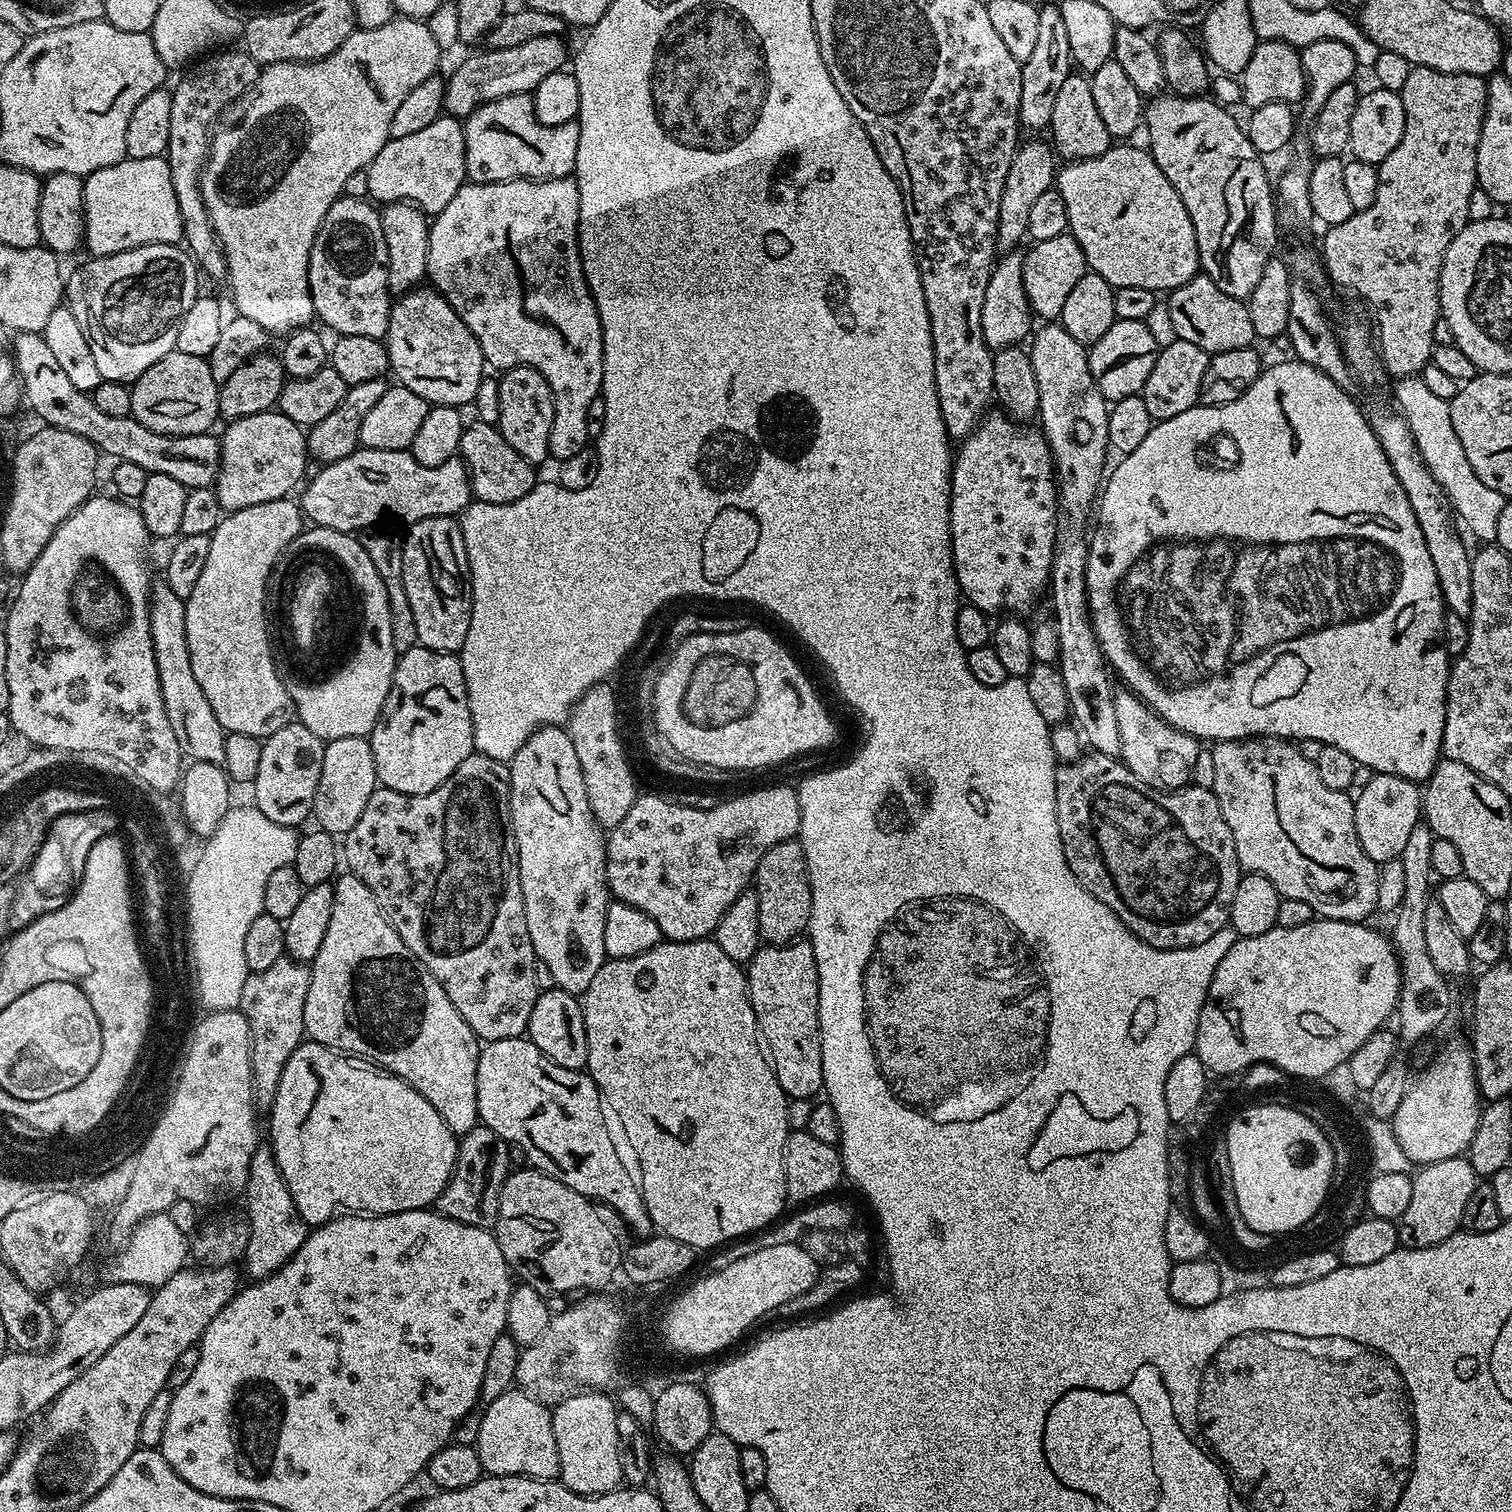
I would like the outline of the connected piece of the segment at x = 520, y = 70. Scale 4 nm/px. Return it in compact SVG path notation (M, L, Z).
M543 36L542 38L532 38L530 42L522 42L522 46L510 46L509 48L488 48L484 52L476 52L473 56L468 56L452 72L452 77L447 77L444 85L444 112L449 116L457 118L467 118L473 110L480 107L481 104L506 98L507 96L517 96L520 92L532 93L542 82L542 78L561 71L564 64L569 63L570 52L563 44L560 36Z

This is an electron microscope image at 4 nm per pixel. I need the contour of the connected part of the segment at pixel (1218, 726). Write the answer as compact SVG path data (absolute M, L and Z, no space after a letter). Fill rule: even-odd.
M1287 358L1287 359L1288 359L1288 360L1284 360L1284 361L1282 361L1282 362L1281 362L1281 364L1276 364L1276 365L1274 365L1274 366L1273 366L1273 368L1268 368L1268 367L1265 367L1265 368L1264 368L1264 369L1263 369L1263 371L1261 371L1261 374L1260 374L1260 376L1259 376L1259 377L1258 377L1258 378L1254 378L1254 382L1253 382L1253 383L1252 383L1252 385L1250 385L1250 387L1248 387L1248 388L1247 388L1247 390L1246 390L1246 391L1245 391L1245 392L1243 392L1243 393L1242 393L1242 394L1241 394L1241 396L1239 396L1239 397L1238 397L1238 398L1234 398L1234 402L1226 402L1226 403L1225 403L1225 404L1223 404L1223 405L1222 405L1222 406L1218 406L1218 407L1217 407L1217 408L1210 408L1210 407L1207 407L1207 406L1197 406L1197 407L1194 407L1194 408L1191 408L1191 409L1190 409L1190 410L1186 410L1186 414L1178 414L1178 418L1170 418L1170 419L1169 419L1169 420L1161 420L1161 421L1159 421L1159 422L1156 422L1156 423L1153 423L1153 425L1152 425L1152 429L1151 429L1151 430L1150 430L1150 434L1146 434L1146 439L1145 439L1145 440L1144 440L1144 441L1142 441L1142 442L1141 442L1141 443L1140 443L1140 444L1139 444L1139 445L1138 445L1138 450L1134 450L1134 451L1133 451L1133 452L1129 452L1129 453L1127 453L1127 455L1125 455L1125 456L1124 456L1124 457L1123 457L1123 459L1121 459L1121 460L1124 460L1124 461L1122 461L1122 462L1121 462L1121 464L1120 464L1120 465L1118 465L1118 466L1117 466L1117 468L1116 468L1116 469L1114 469L1114 470L1113 470L1113 472L1112 472L1112 469L1111 469L1111 472L1110 472L1110 475L1109 475L1109 476L1108 476L1108 477L1107 477L1107 480L1106 480L1106 483L1105 483L1105 484L1104 484L1104 485L1103 485L1103 488L1102 488L1102 491L1101 491L1101 492L1100 492L1100 493L1099 493L1099 496L1098 496L1098 507L1097 507L1097 508L1096 508L1096 509L1095 509L1095 512L1094 512L1094 527L1093 527L1093 528L1092 528L1092 529L1091 529L1091 532L1090 532L1090 539L1089 539L1089 542L1088 542L1088 561L1087 561L1087 562L1086 562L1086 590L1087 590L1087 591L1088 591L1088 613L1089 613L1089 614L1090 614L1090 615L1091 615L1091 616L1092 616L1092 629L1093 629L1093 630L1094 630L1094 634L1095 634L1095 635L1096 635L1096 641L1097 641L1097 642L1098 642L1098 643L1100 643L1100 651L1101 651L1101 652L1102 652L1102 653L1103 653L1103 656L1104 656L1104 659L1105 659L1105 661L1106 661L1106 664L1107 664L1107 667L1108 667L1108 668L1109 668L1109 669L1111 669L1111 671L1112 671L1112 672L1113 672L1113 673L1115 673L1115 675L1116 675L1116 672L1117 672L1117 674L1118 674L1118 675L1120 675L1120 676L1121 676L1121 678L1122 678L1122 679L1124 679L1124 680L1125 680L1125 682L1126 682L1126 683L1128 683L1128 684L1125 684L1125 685L1127 685L1127 687L1128 687L1128 688L1129 688L1129 689L1131 689L1131 691L1133 691L1133 692L1135 692L1135 693L1136 693L1136 695L1137 695L1137 696L1139 696L1139 697L1140 697L1140 699L1141 699L1141 700L1143 700L1143 701L1144 701L1144 703L1145 703L1145 704L1147 704L1147 705L1148 705L1148 707L1150 707L1150 708L1152 708L1152 709L1153 709L1153 710L1155 710L1155 712L1156 712L1156 713L1157 713L1157 714L1159 714L1159 716L1160 716L1160 717L1161 717L1161 718L1162 718L1162 719L1163 719L1163 720L1165 720L1165 722L1166 722L1166 723L1168 723L1168 724L1169 724L1169 725L1170 725L1170 726L1174 726L1174 727L1175 727L1175 728L1177 728L1177 729L1178 729L1178 730L1182 730L1182 731L1183 731L1183 732L1185 732L1185 733L1186 733L1186 734L1190 734L1190 735L1191 735L1191 736L1195 736L1195 737L1196 737L1196 739L1197 739L1197 740L1199 740L1199 741L1201 741L1201 742L1219 742L1219 741L1222 741L1222 740L1247 740L1247 739L1248 739L1248 737L1249 737L1249 736L1278 736L1278 737L1281 737L1281 738L1283 738L1283 739L1286 739L1286 740L1290 740L1290 741L1293 741L1293 742L1295 742L1295 741L1298 741L1298 740L1301 740L1301 739L1302 739L1302 738L1318 738L1318 742L1322 742L1322 743L1323 743L1323 744L1333 744L1333 745L1334 745L1334 746L1338 746L1338 750L1346 750L1346 754L1350 754L1350 758L1354 758L1354 759L1355 759L1355 760L1356 760L1356 763L1357 763L1357 765L1359 765L1359 767L1362 767L1362 768L1370 768L1370 769L1372 769L1372 771L1373 771L1373 773L1378 773L1378 772L1381 772L1381 773L1382 773L1382 774L1394 774L1394 775L1395 775L1395 776L1401 776L1401 777L1402 777L1402 778L1406 778L1406 779L1407 779L1407 780L1415 780L1415 781L1417 781L1417 782L1424 782L1424 781L1427 781L1427 779L1428 779L1428 777L1429 777L1429 776L1431 776L1431 774L1432 774L1432 771L1433 771L1433 770L1434 770L1434 769L1436 769L1436 765L1437 765L1437 764L1439 764L1439 763L1440 763L1440 761L1441 761L1441 759L1442 759L1442 749L1443 749L1443 747L1444 747L1444 723L1445 723L1445 722L1446 722L1446 698L1447 698L1447 697L1448 697L1448 669L1449 669L1449 667L1450 667L1450 657L1449 657L1449 654L1448 654L1448 651L1447 651L1447 650L1446 650L1446 646L1445 646L1445 645L1444 645L1444 637L1443 637L1443 635L1442 635L1442 633L1443 633L1443 630L1444 630L1444 617L1445 617L1445 615L1446 615L1446 605L1445 605L1445 603L1444 603L1444 599L1443 599L1443 598L1442 598L1442 590L1441 590L1441 589L1440 589L1440 587L1439 587L1439 586L1438 586L1438 574L1434 574L1434 562L1430 562L1430 553L1429 553L1429 552L1428 552L1428 551L1426 551L1426 538L1422 538L1422 530L1421 530L1421 528L1420 528L1420 527L1418 527L1418 518L1414 518L1414 510L1413 510L1413 509L1412 509L1412 507L1411 507L1411 506L1410 506L1410 502L1409 502L1409 501L1408 501L1408 499L1407 499L1407 498L1406 498L1406 490L1402 490L1402 486L1401 486L1401 485L1400 485L1400 483L1399 483L1399 482L1398 482L1398 478L1397 478L1397 477L1396 477L1396 475L1395 475L1395 474L1394 474L1394 470L1393 470L1393 469L1392 469L1392 467L1391 467L1391 466L1390 466L1390 462L1389 462L1389 461L1388 461L1388 459L1387 459L1387 458L1386 458L1386 454L1385 454L1385 453L1384 453L1384 451L1383 451L1383 450L1382 450L1382 446L1381 446L1381 445L1380 445L1380 443L1379 443L1379 442L1378 442L1378 438L1377 438L1377 437L1376 437L1376 435L1375 435L1375 434L1374 434L1374 430L1373 430L1373 429L1372 429L1372 428L1371 428L1371 427L1370 427L1370 425L1369 425L1369 424L1368 424L1368 418L1367 418L1367 415L1365 415L1365 413L1364 413L1364 412L1363 412L1363 411L1362 411L1362 412L1361 412L1361 413L1360 413L1360 408L1359 408L1359 406L1358 406L1358 405L1356 405L1356 404L1355 404L1355 402L1354 402L1354 401L1352 401L1352 396L1351 396L1351 395L1352 395L1352 394L1353 394L1353 393L1352 393L1352 392L1351 392L1351 391L1348 391L1348 390L1345 390L1345 389L1342 389L1342 388L1340 388L1340 387L1339 387L1339 386L1337 386L1337 384L1335 384L1335 383L1334 383L1334 382L1333 382L1333 381L1332 381L1332 380L1327 380L1327 378L1326 378L1326 374L1322 374L1322 370L1318 370L1318 369L1317 369L1317 368L1315 368L1315 367L1314 367L1314 366L1310 366L1310 365L1309 365L1309 364L1307 364L1307 363L1306 363L1306 362L1302 362L1302 361L1301 361L1301 360L1297 360L1297 359L1295 359L1295 358Z

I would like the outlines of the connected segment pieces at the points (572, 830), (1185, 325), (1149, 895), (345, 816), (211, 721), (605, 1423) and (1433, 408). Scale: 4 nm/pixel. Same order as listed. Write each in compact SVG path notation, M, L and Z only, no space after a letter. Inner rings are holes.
M545 726L537 732L514 754L508 764L508 809L512 819L512 833L516 839L516 853L518 854L518 874L522 882L522 898L526 910L526 930L530 930L530 942L536 951L537 961L548 971L553 985L568 992L571 996L579 997L590 986L594 974L603 966L606 959L602 946L602 930L606 927L606 910L610 903L608 879L606 878L606 843L605 829L594 818L590 810L590 798L586 798L586 780L582 778L582 766L578 763L578 754L574 750L574 742L570 742L567 731L560 726Z
M1197 274L1190 282L1171 289L1167 293L1166 303L1177 340L1194 342L1194 346L1202 346L1202 350L1209 354L1251 348L1257 343L1247 303L1230 298L1230 294L1222 294L1222 290L1218 290L1208 276Z
M1091 750L1079 755L1076 760L1061 763L1056 768L1056 821L1062 838L1062 846L1066 854L1066 862L1071 876L1084 887L1098 902L1110 906L1114 914L1142 942L1155 948L1189 948L1206 942L1206 938L1214 938L1218 930L1229 927L1230 906L1234 902L1234 890L1238 890L1238 882L1242 869L1238 862L1238 854L1234 850L1234 834L1230 834L1230 826L1222 818L1222 810L1218 806L1218 798L1211 788L1185 786L1175 790L1161 790L1152 787L1138 774L1131 772L1124 761Z
M368 736L327 741L322 754L322 778L318 778L318 790L312 799L312 816L329 834L349 832L362 810L366 810L366 802L370 802L370 794L377 787L372 742Z
M167 582L152 585L150 634L154 642L154 658L158 662L158 680L162 686L166 718L170 718L170 726L174 729L174 738L178 738L181 753L192 762L223 765L226 733L222 722L214 718L214 710L210 710L210 702L206 699L206 694L202 694L202 686L198 686L194 678L186 642L184 601L178 598L178 594L174 594L174 590L170 590Z
M582 1391L551 1409L554 1442L558 1446L559 1481L583 1496L601 1496L621 1487L624 1475L618 1462L617 1405L603 1391Z
M1401 376L1395 381L1395 407L1402 413L1406 426L1410 426L1410 434L1414 434L1414 442L1422 454L1422 462L1430 470L1434 482L1444 491L1444 499L1448 501L1455 519L1462 525L1469 537L1480 540L1476 542L1495 541L1498 534L1498 518L1504 509L1506 498L1498 494L1498 490L1490 490L1478 474L1474 474L1474 466L1466 458L1466 450L1462 450L1462 442L1453 434L1454 422L1450 422L1450 406L1446 398L1437 398L1418 376Z

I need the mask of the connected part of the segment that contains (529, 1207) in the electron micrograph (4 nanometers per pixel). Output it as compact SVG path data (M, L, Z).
M531 1166L523 1167L517 1172L516 1169L509 1171L500 1191L494 1235L498 1246L502 1246L502 1258L506 1258L509 1268L523 1283L534 1286L546 1298L564 1296L567 1292L591 1294L607 1289L604 1287L621 1267L622 1244L620 1248L611 1226L600 1217L601 1209L588 1197L578 1194L578 1190L570 1190L570 1186L558 1182L558 1178Z

